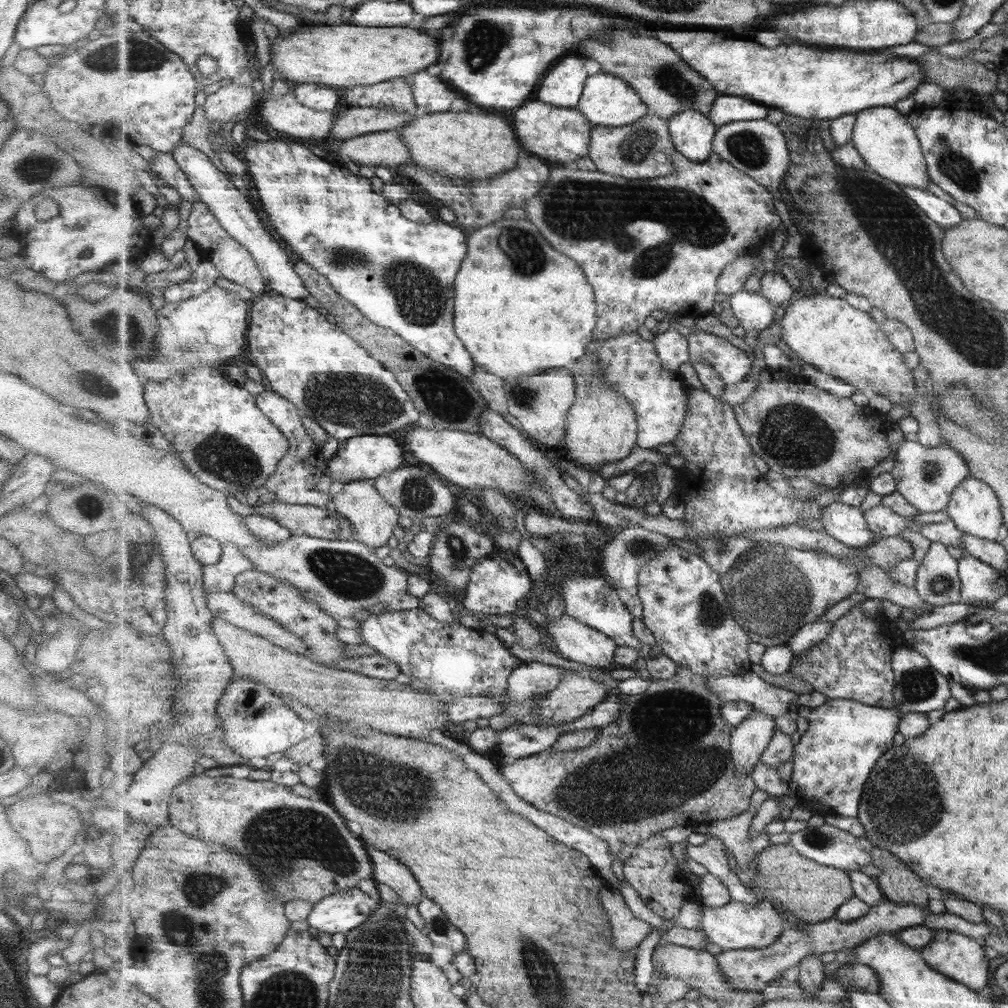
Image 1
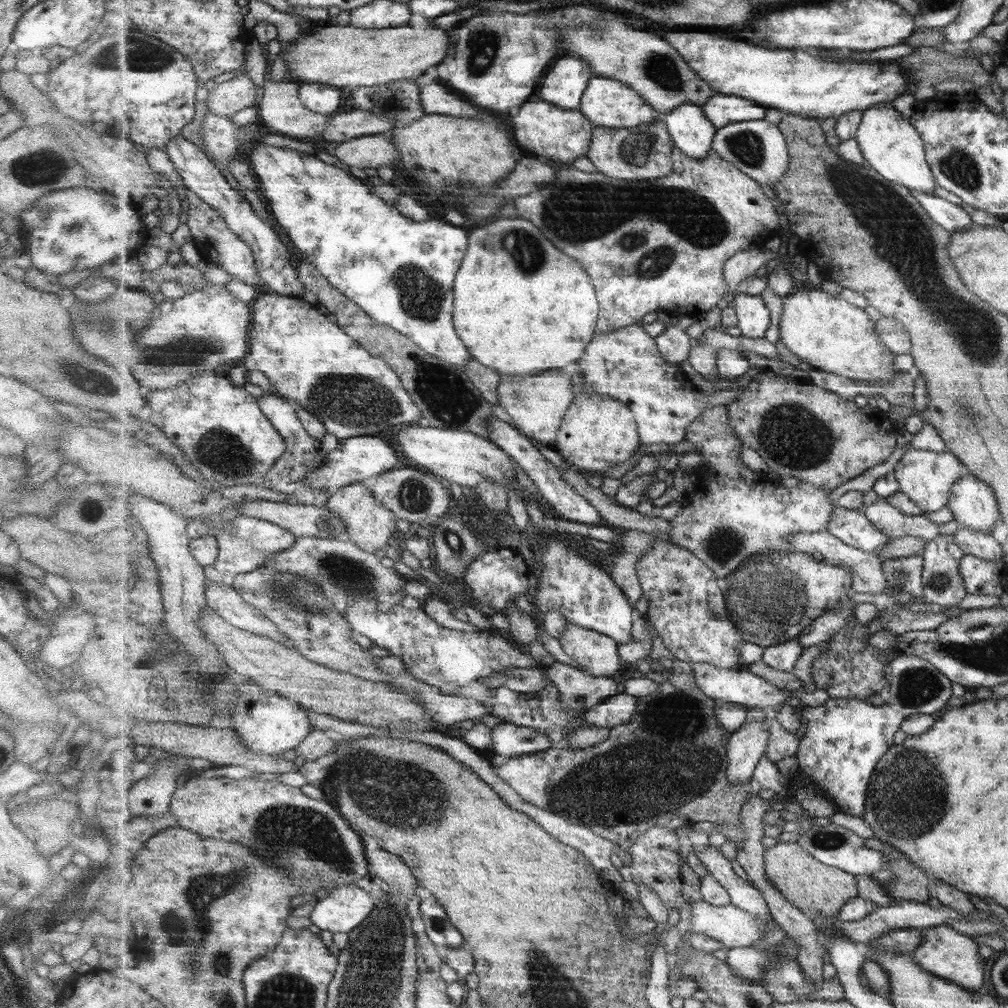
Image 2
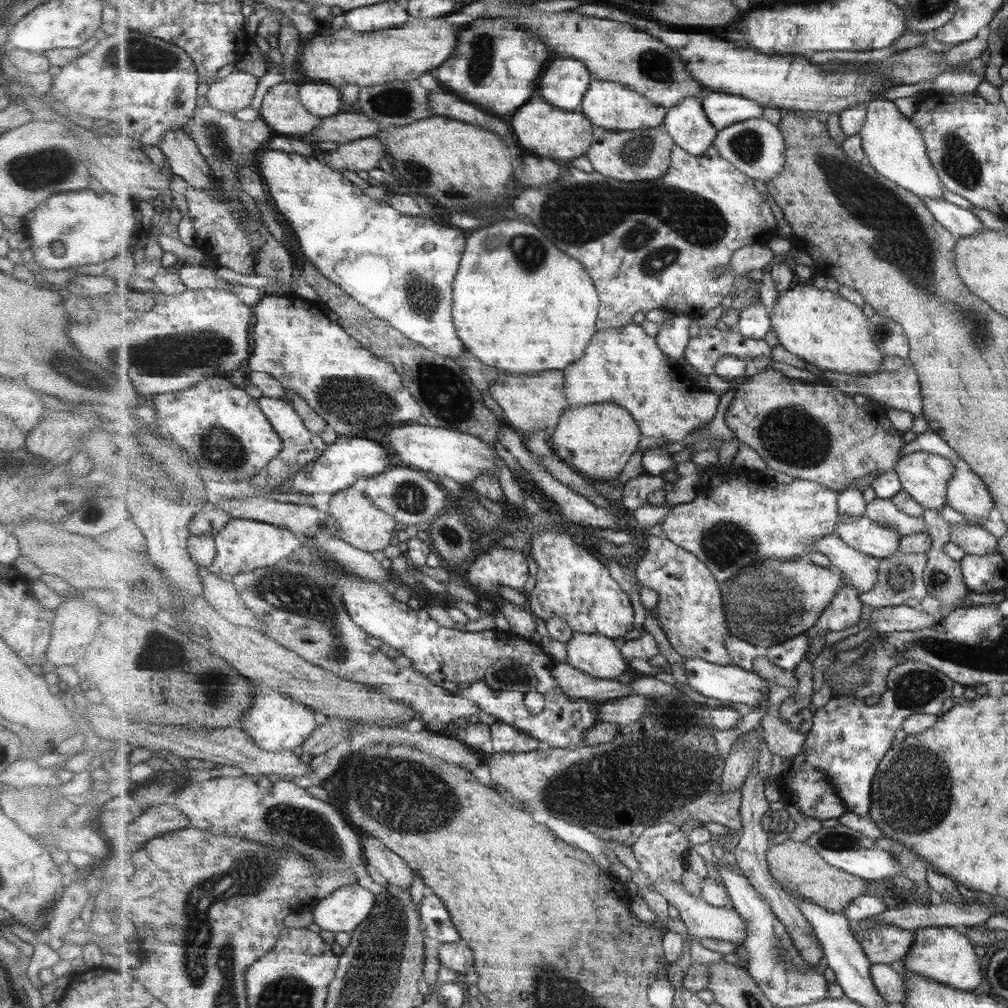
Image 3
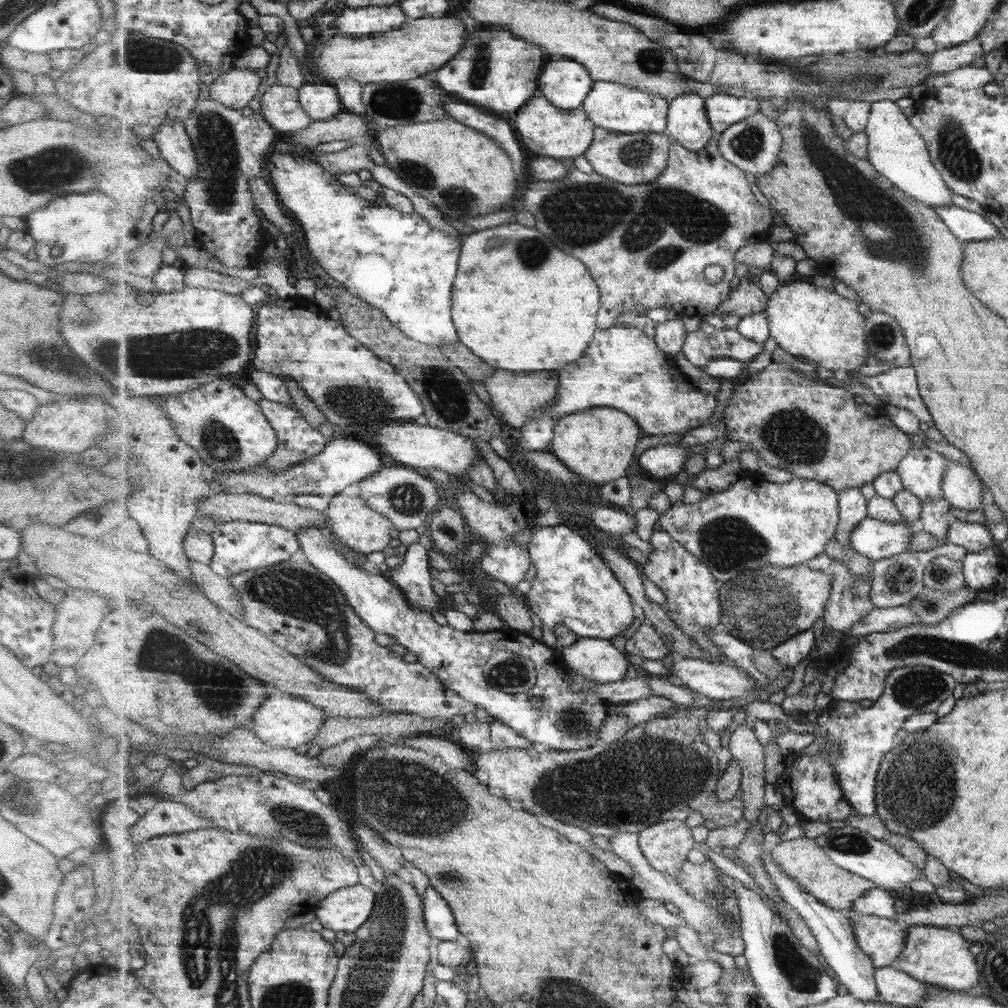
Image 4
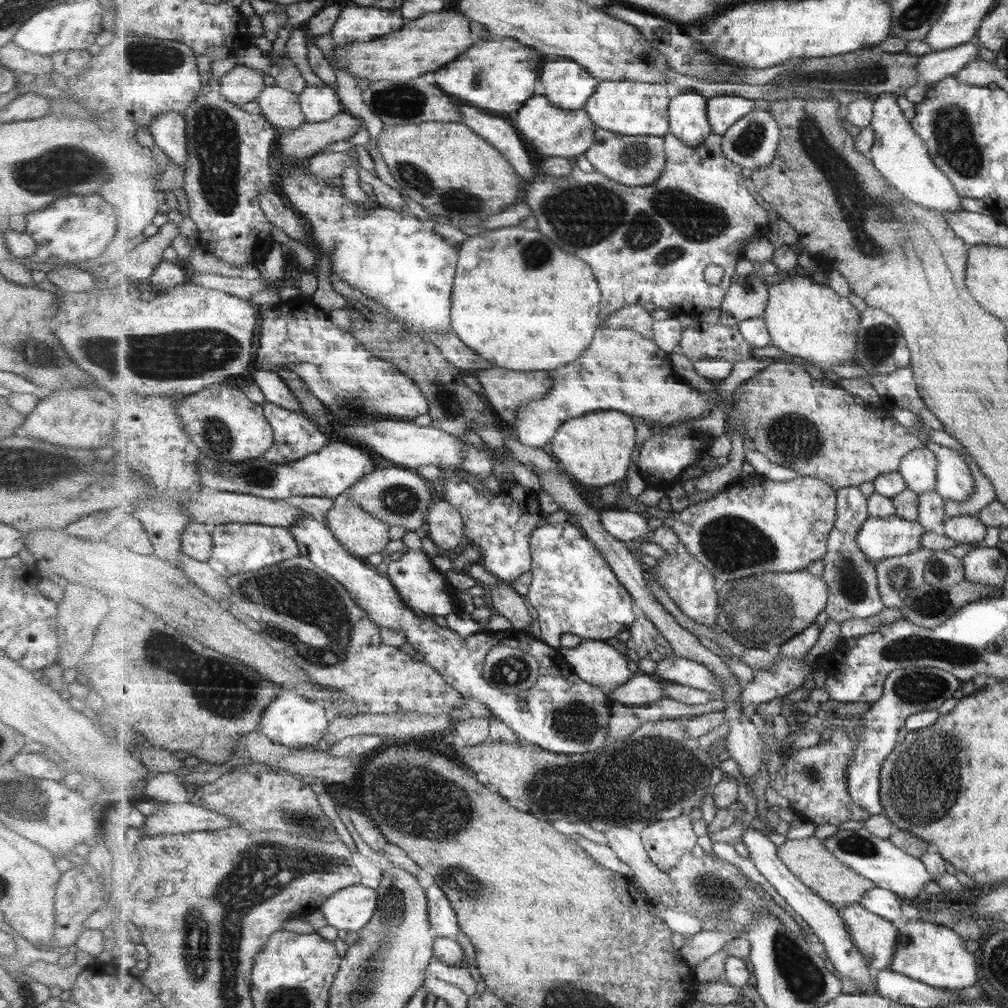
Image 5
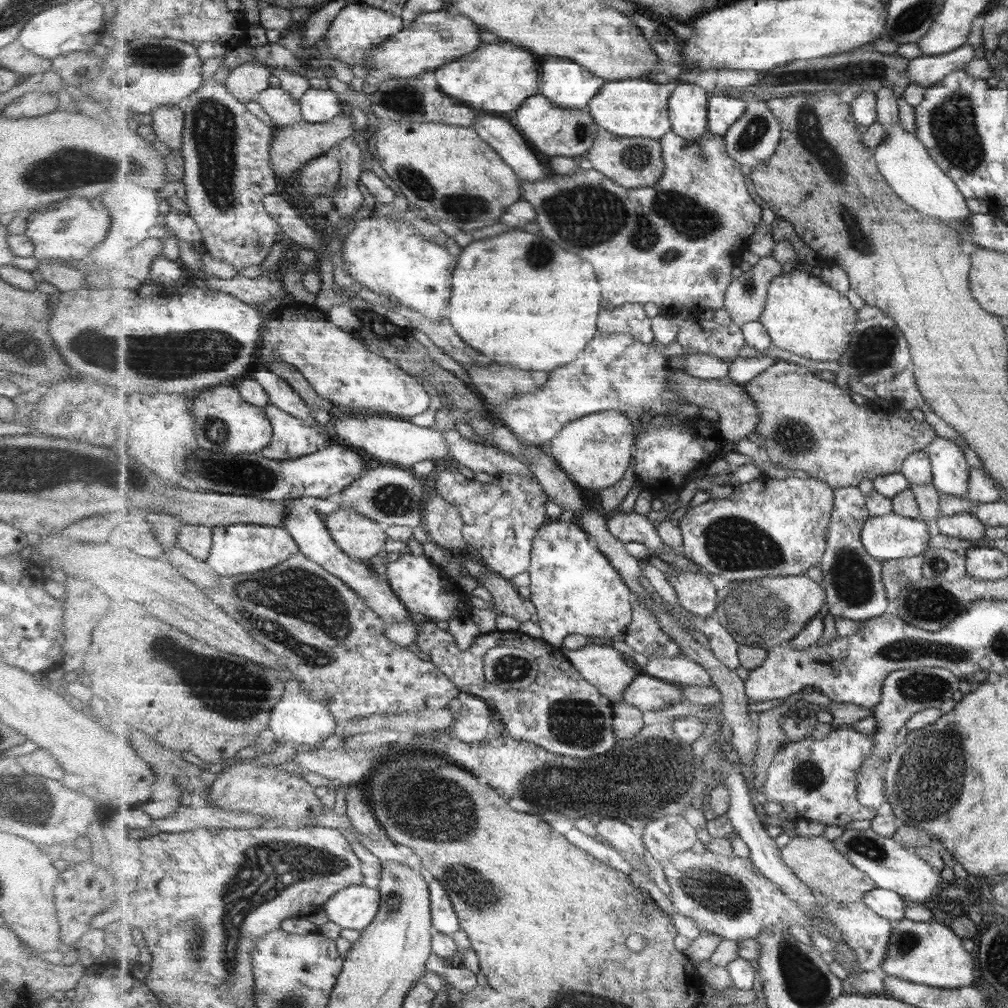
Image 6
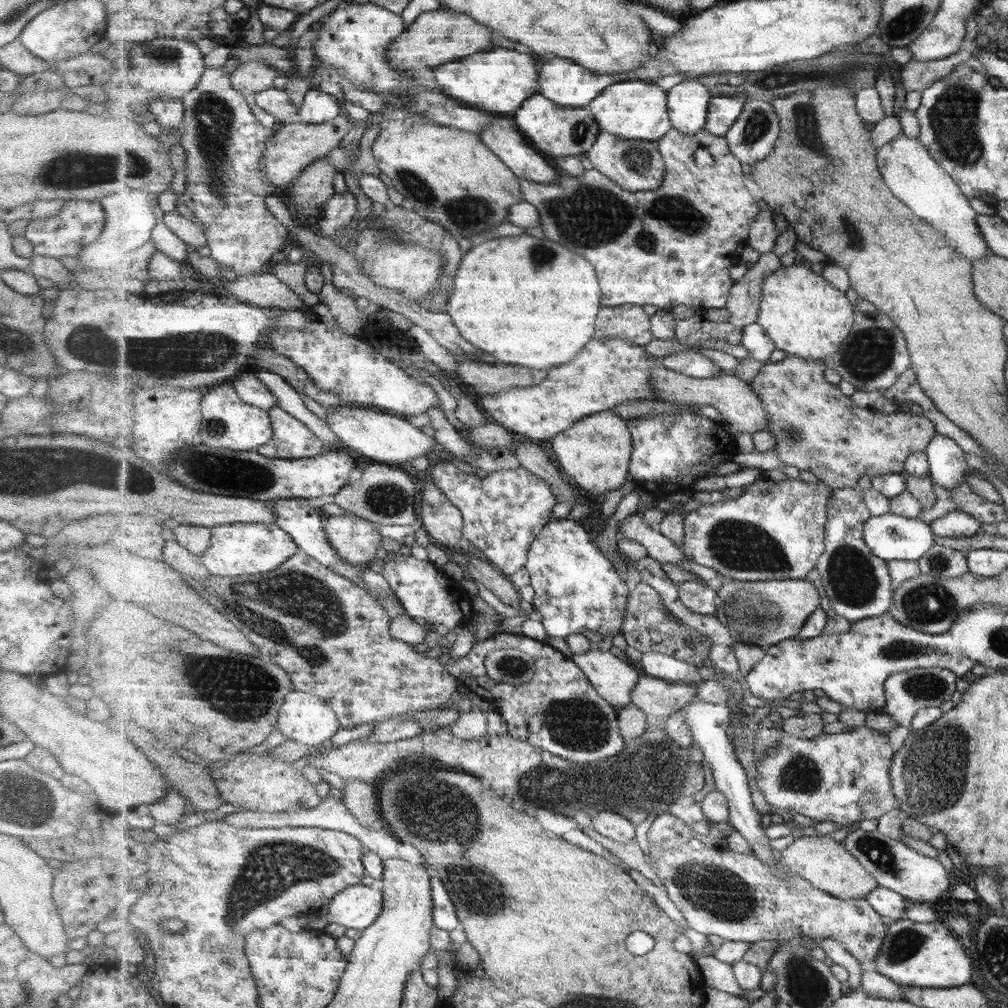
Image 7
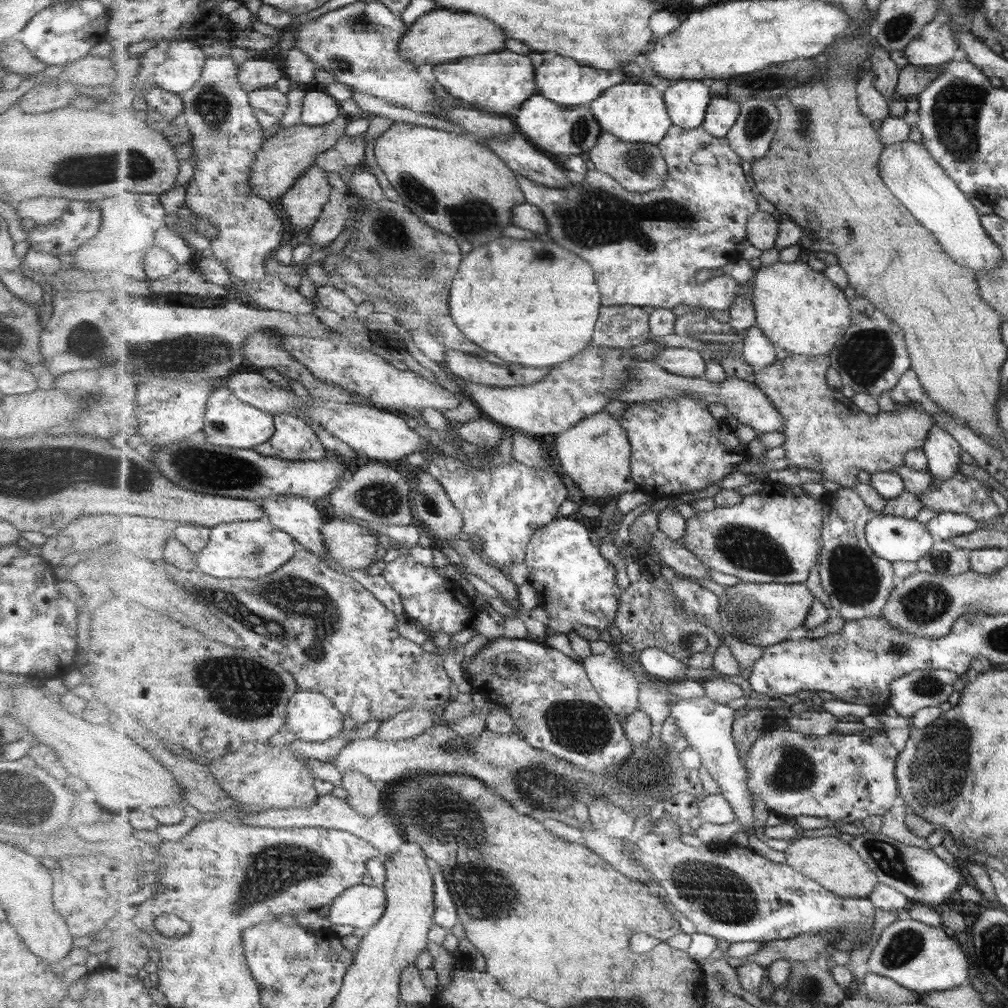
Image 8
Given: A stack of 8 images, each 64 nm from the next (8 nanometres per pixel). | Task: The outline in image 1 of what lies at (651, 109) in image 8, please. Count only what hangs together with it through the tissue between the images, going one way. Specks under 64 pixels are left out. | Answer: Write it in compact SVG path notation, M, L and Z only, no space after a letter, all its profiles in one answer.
M600 71L587 79L586 88L576 109L582 111L592 124L613 128L631 126L651 112L647 103L643 102L642 95L630 83L607 71Z

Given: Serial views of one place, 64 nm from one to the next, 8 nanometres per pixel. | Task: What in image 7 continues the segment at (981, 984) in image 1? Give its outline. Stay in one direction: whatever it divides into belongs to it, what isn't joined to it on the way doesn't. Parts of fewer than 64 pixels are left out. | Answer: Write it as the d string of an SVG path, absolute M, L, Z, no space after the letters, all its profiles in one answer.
M906 918L889 923L881 953L874 960L873 970L907 986L924 989L951 989L967 985L973 976L973 964L959 938L943 922L913 922Z

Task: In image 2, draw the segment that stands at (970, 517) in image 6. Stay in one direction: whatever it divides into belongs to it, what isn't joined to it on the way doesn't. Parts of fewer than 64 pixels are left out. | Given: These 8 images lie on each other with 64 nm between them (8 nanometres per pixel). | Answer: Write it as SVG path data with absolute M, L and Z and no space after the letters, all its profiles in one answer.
M961 527L952 537L952 542L958 545L965 554L970 554L983 560L1004 561L1004 548L991 534L975 532Z

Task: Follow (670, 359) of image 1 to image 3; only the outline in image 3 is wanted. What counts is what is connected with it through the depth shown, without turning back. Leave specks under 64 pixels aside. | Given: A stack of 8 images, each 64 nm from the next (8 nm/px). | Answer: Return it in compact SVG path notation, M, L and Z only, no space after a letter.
M671 315L662 322L661 331L656 338L658 346L666 352L669 359L680 361L685 357L691 341L691 322L693 319L689 315Z

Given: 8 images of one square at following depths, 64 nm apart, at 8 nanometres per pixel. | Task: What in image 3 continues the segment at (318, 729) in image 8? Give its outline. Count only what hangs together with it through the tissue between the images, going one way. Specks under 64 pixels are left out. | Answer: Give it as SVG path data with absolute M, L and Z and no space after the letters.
M257 687L254 690L254 704L240 718L239 725L250 737L267 752L293 750L302 744L318 729L316 710L297 702L286 694L273 689Z

